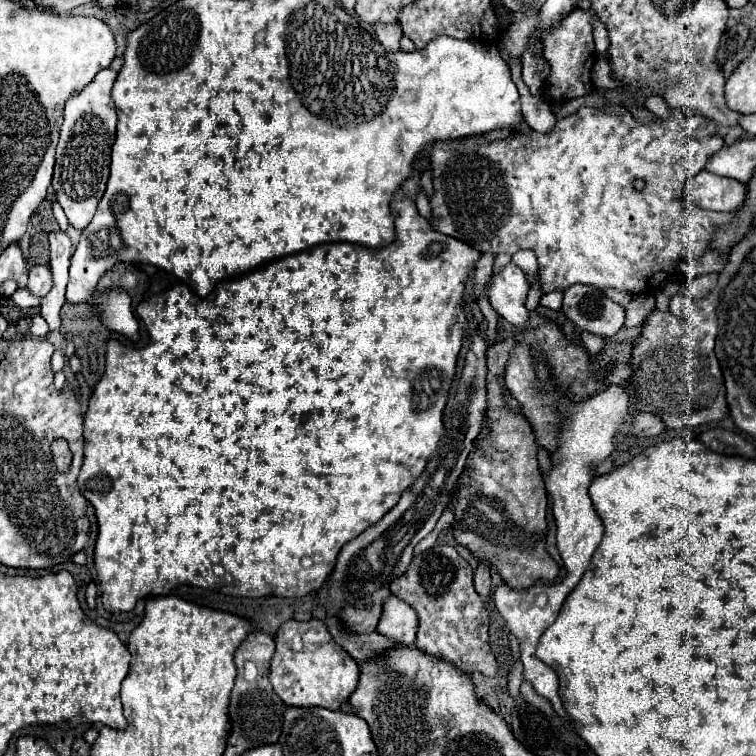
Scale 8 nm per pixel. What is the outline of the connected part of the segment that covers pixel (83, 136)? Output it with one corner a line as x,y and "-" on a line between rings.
110,67
102,69
80,95
72,97
66,103
60,141
56,147
52,189
70,225
76,229
84,229
92,221
96,207
106,191
110,171
110,149
116,139
116,107
110,97
116,75
118,73

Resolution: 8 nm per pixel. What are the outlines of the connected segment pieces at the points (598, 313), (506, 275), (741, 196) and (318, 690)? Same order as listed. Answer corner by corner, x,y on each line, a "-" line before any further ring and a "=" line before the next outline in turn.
572,285
564,291
564,315
574,323
576,331
586,331
602,339
610,339
624,325
626,311
604,295
604,291
588,285
=
508,263
498,271
488,287
488,301
492,309
510,325
522,327
528,321
528,309
524,307
528,295
528,281
520,267
=
702,169
686,181
684,199
700,209
734,211
746,199
746,185
=
318,619
286,621
276,637
276,651
270,661
270,683
288,707
340,709
358,683
358,663
334,641
326,625

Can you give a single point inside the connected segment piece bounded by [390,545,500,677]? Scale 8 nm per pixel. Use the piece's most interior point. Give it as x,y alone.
454,625

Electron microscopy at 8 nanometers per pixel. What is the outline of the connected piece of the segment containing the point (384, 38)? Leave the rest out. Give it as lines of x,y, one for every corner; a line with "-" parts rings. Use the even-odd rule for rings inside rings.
374,23
374,31
376,37
384,43
386,49
400,49
400,37
402,37
402,29
398,27
398,23

